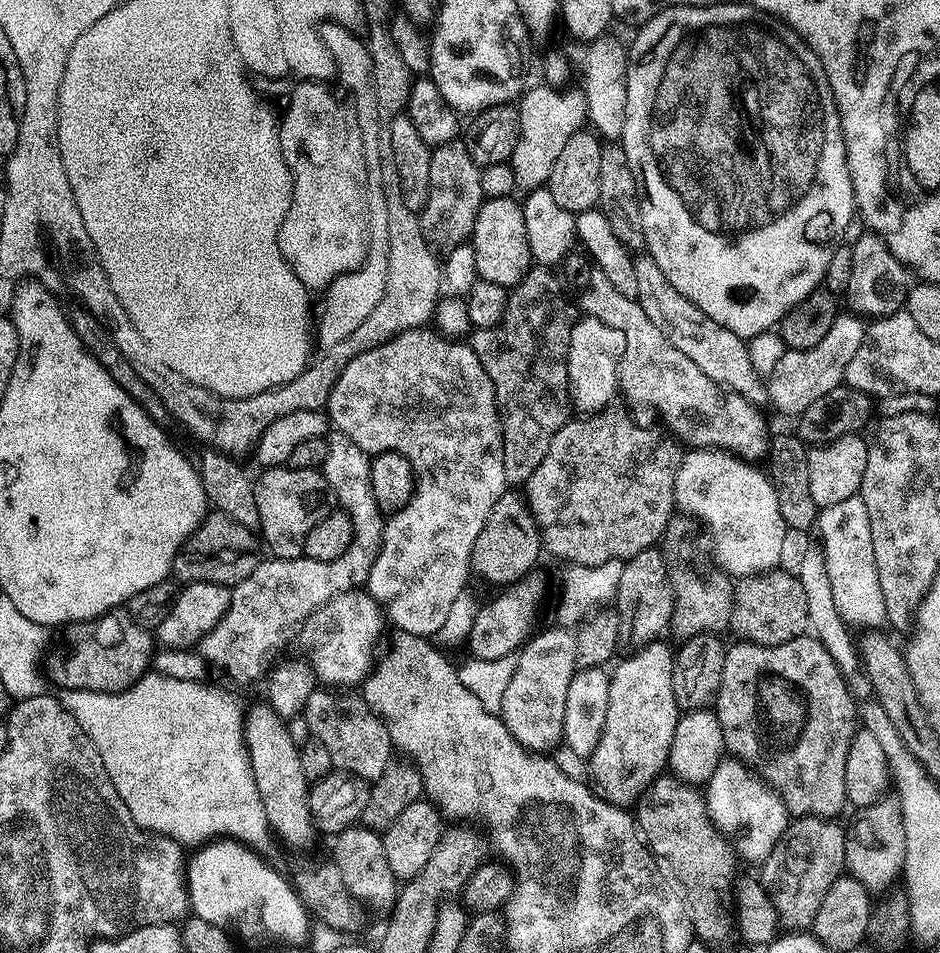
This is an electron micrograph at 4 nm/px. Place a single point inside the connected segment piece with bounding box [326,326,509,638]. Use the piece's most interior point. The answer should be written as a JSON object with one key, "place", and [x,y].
{"place":[421,394]}

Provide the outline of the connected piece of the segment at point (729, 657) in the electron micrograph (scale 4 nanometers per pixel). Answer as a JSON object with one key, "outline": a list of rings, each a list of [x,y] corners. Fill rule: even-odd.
{"outline":[[[812,634],[799,636],[790,642],[779,644],[778,646],[762,646],[761,644],[736,642],[736,645],[731,645],[731,647],[728,648],[728,653],[726,654],[726,666],[722,670],[722,686],[720,687],[720,693],[718,694],[718,698],[716,699],[716,703],[714,705],[716,717],[722,726],[722,738],[724,739],[724,747],[729,753],[731,753],[733,757],[744,761],[744,763],[747,764],[750,768],[759,772],[760,775],[763,776],[764,779],[767,780],[768,783],[771,784],[777,792],[779,792],[781,798],[784,800],[784,805],[788,807],[788,811],[793,817],[799,818],[802,816],[822,816],[825,818],[836,818],[839,817],[839,812],[842,811],[843,808],[846,808],[846,805],[848,804],[848,799],[846,798],[846,750],[850,750],[850,742],[858,730],[858,717],[856,715],[857,701],[855,699],[852,700],[852,692],[848,688],[851,688],[849,681],[845,680],[842,673],[839,672],[838,666],[835,665],[834,659],[830,658],[830,654],[828,654],[823,648],[822,642],[817,640]]]}

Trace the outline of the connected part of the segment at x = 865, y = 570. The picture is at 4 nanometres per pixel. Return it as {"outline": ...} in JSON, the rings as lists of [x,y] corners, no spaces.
{"outline":[[[859,494],[837,502],[835,506],[826,506],[818,512],[818,533],[824,555],[826,572],[830,578],[830,588],[834,594],[834,603],[845,623],[858,624],[864,630],[880,630],[888,624],[886,598],[882,598],[882,586],[878,582],[878,566],[874,566],[874,538],[870,538],[870,517],[866,511],[866,502]]]}

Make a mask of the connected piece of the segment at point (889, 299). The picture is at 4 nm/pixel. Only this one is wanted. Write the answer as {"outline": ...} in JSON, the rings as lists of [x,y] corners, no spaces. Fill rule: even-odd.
{"outline":[[[864,230],[856,241],[851,241],[850,247],[854,263],[850,273],[850,286],[846,293],[849,304],[847,307],[853,313],[866,318],[879,318],[901,311],[908,299],[909,269],[905,268],[901,260],[894,258],[890,246],[871,230]]]}

